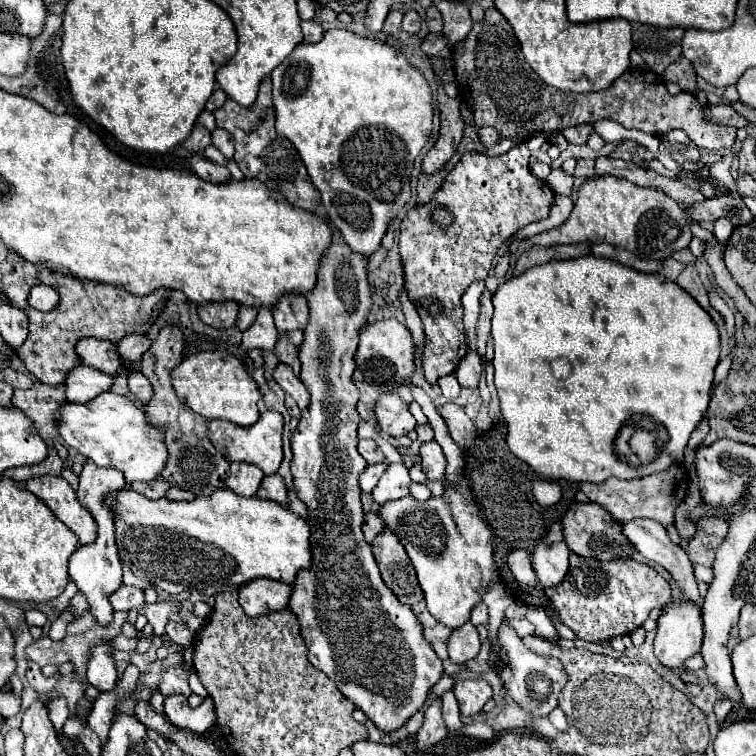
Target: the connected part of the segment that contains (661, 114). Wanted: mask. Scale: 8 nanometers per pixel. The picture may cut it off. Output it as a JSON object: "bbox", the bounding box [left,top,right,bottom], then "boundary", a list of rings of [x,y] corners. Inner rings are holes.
{"bbox":[416,9,736,203],"boundary":[[[488,9],[484,21],[474,23],[464,43],[458,43],[454,47],[452,57],[456,67],[460,99],[474,111],[474,124],[465,126],[462,143],[456,155],[442,167],[442,171],[420,175],[416,185],[418,203],[426,203],[434,197],[444,175],[452,169],[456,161],[460,161],[464,151],[476,149],[480,153],[494,157],[506,153],[514,145],[524,143],[534,133],[564,131],[566,127],[594,123],[600,119],[612,119],[624,125],[626,129],[640,129],[652,135],[662,135],[670,129],[684,129],[690,141],[700,149],[724,149],[732,147],[736,141],[734,127],[706,121],[706,105],[698,103],[698,99],[692,93],[682,91],[678,95],[670,95],[664,81],[656,73],[650,75],[650,71],[628,69],[622,77],[614,81],[612,87],[598,93],[568,93],[554,87],[546,87],[542,79],[524,61],[524,55],[520,51],[520,45],[510,23],[496,9]],[[482,127],[494,127],[498,135],[502,135],[500,141],[492,147],[486,147],[478,135]]]}

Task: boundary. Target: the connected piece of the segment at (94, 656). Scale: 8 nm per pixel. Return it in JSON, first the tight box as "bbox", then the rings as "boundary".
{"bbox":[86,643,116,691],"boundary":[[[100,643],[92,649],[90,661],[88,661],[88,671],[86,671],[88,683],[92,683],[100,691],[110,691],[116,685],[116,667],[114,659],[110,653],[110,647]]]}

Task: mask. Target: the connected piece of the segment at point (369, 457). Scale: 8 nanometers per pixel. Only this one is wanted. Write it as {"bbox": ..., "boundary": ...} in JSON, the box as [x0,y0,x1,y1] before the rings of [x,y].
{"bbox":[358,439,384,463],"boundary":[[[360,439],[358,441],[358,453],[368,461],[368,463],[384,463],[384,453],[372,439]]]}

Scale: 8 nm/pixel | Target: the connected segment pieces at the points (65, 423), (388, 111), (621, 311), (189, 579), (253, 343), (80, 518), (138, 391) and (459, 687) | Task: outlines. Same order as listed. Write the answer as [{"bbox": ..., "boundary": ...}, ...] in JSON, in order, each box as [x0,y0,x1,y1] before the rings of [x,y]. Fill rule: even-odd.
[{"bbox":[54,391,166,481],"boundary":[[[112,391],[98,395],[90,403],[62,403],[54,419],[58,435],[98,467],[114,467],[124,473],[126,481],[152,481],[166,463],[162,429],[146,423],[146,415],[132,401]]]},{"bbox":[272,27,432,257],"boundary":[[[340,27],[340,29],[326,31],[320,43],[314,43],[314,45],[302,43],[302,45],[298,45],[290,53],[290,57],[286,57],[286,61],[282,61],[282,65],[278,65],[278,69],[274,69],[274,73],[272,73],[272,103],[274,103],[274,111],[276,111],[276,133],[280,137],[288,139],[296,147],[296,151],[300,153],[314,185],[320,189],[322,205],[328,213],[328,219],[342,233],[344,241],[348,243],[348,247],[352,251],[370,257],[380,247],[380,241],[382,241],[390,221],[408,203],[412,163],[418,157],[418,153],[422,151],[422,147],[426,145],[426,141],[430,139],[430,131],[432,131],[432,91],[430,91],[430,85],[426,83],[424,75],[418,69],[414,69],[406,61],[406,57],[400,55],[400,51],[396,47],[390,47],[390,45],[386,45],[380,39],[374,39],[374,37],[360,37],[360,35]]]},{"bbox":[492,255,720,483],"boundary":[[[584,255],[582,259],[570,259],[570,261],[550,261],[538,267],[528,269],[522,275],[516,275],[502,283],[494,297],[494,315],[492,315],[492,339],[494,339],[494,385],[500,397],[500,409],[506,419],[506,429],[508,437],[506,443],[510,451],[528,463],[540,477],[548,481],[574,481],[574,483],[600,483],[606,481],[608,477],[618,477],[618,479],[638,479],[646,477],[658,471],[666,471],[670,465],[680,463],[684,457],[684,449],[688,445],[690,433],[696,429],[696,425],[702,421],[708,403],[710,403],[710,387],[714,379],[714,367],[720,357],[720,341],[718,341],[718,329],[710,315],[674,281],[660,279],[658,275],[646,275],[634,269],[628,269],[620,263],[614,263],[610,259],[594,257],[594,255]],[[636,415],[648,415],[652,421],[662,425],[666,431],[666,443],[660,449],[660,457],[654,459],[652,463],[644,467],[630,467],[622,463],[614,455],[614,439],[620,427],[636,417]]]},{"bbox":[106,489,310,595],"boundary":[[[218,489],[212,497],[196,497],[194,501],[146,499],[136,491],[118,491],[106,499],[114,509],[116,545],[120,561],[132,569],[138,579],[150,581],[168,595],[184,591],[206,591],[210,587],[244,585],[258,577],[294,583],[298,569],[310,569],[310,525],[306,519],[290,513],[284,505],[258,497],[238,497],[230,489]]]},{"bbox":[242,307,278,351],"boundary":[[[262,307],[258,311],[258,317],[256,317],[254,325],[248,331],[244,331],[242,347],[246,351],[248,349],[272,351],[276,339],[278,339],[278,331],[276,331],[276,325],[274,325],[274,317],[272,317],[272,313],[266,307]]]},{"bbox":[24,475,96,545],"boundary":[[[40,475],[40,477],[28,479],[24,487],[30,493],[34,493],[38,499],[42,499],[52,509],[52,513],[78,535],[78,541],[82,545],[88,545],[94,541],[96,521],[78,503],[76,493],[72,491],[66,479],[54,477],[54,475]]]},{"bbox":[128,371,152,403],"boundary":[[[132,371],[130,375],[128,375],[128,389],[130,389],[130,393],[140,401],[140,403],[148,403],[150,401],[150,397],[152,397],[152,387],[150,387],[150,383],[148,383],[148,379],[140,373],[140,371]]]},{"bbox":[454,681,492,717],"boundary":[[[458,681],[454,687],[454,695],[458,699],[460,713],[466,717],[474,717],[492,697],[492,687],[486,681]]]}]

